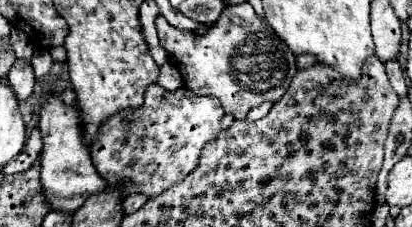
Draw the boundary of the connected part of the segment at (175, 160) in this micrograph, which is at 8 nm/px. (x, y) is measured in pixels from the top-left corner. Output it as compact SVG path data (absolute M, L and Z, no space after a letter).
M153 83L145 91L143 107L125 115L133 115L133 125L127 131L119 131L119 115L115 115L107 119L103 133L91 143L93 165L121 197L133 193L157 197L195 171L203 147L217 139L225 113L217 97L201 97L187 87L167 91Z

